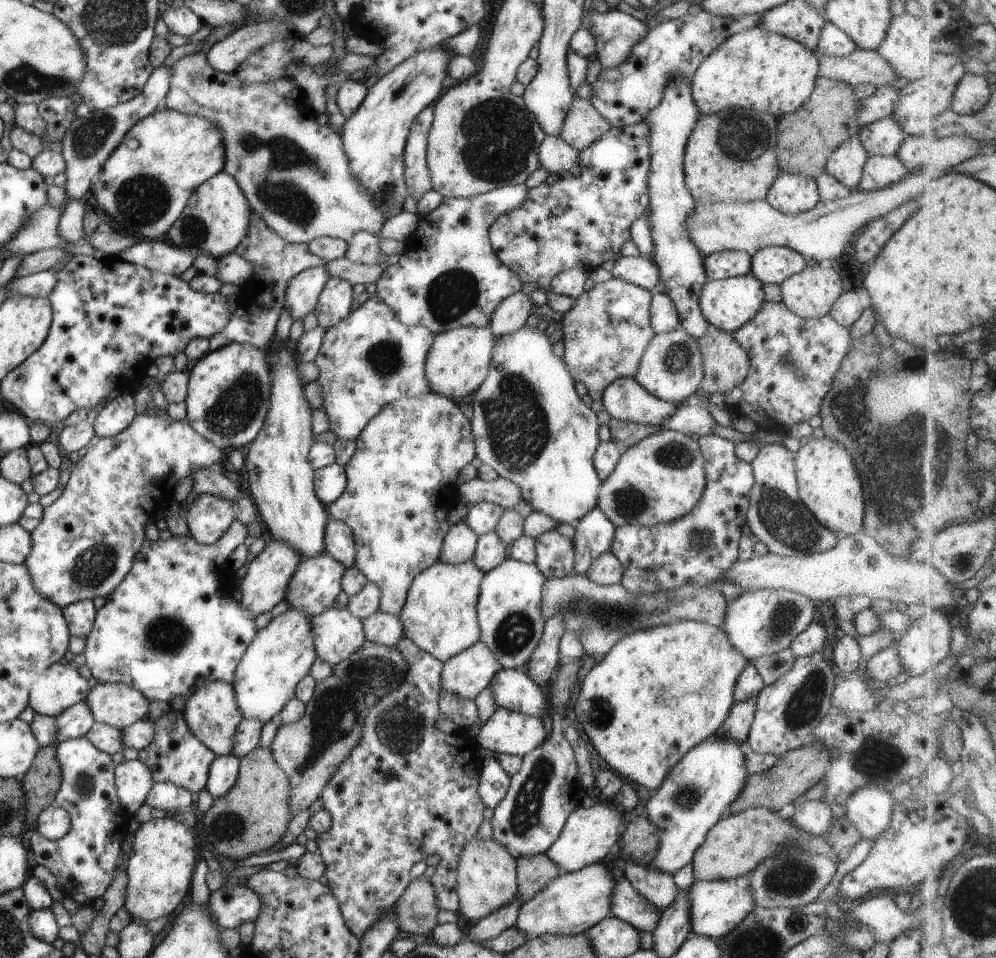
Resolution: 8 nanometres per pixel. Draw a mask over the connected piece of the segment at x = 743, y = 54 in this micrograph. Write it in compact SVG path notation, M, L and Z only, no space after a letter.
M754 27L730 36L696 69L691 93L702 115L716 114L722 108L742 108L782 116L800 108L815 87L819 56L786 36Z

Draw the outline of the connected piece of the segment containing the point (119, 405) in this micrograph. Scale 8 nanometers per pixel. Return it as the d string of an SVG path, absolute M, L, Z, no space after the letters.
M120 393L98 412L93 423L95 435L99 437L114 436L128 428L134 418L136 418L136 412L134 411L133 393Z

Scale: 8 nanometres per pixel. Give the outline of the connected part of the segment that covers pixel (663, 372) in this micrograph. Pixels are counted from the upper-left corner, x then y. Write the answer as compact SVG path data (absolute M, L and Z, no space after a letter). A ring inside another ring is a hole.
M682 328L654 335L640 359L635 379L652 396L672 402L676 406L686 403L690 394L696 393L702 382L702 353L700 345Z

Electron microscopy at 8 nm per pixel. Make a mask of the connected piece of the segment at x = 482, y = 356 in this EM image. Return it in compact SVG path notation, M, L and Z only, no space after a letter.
M463 326L435 335L425 364L426 378L432 392L453 401L469 399L488 376L494 345L494 334L489 326L486 328Z

